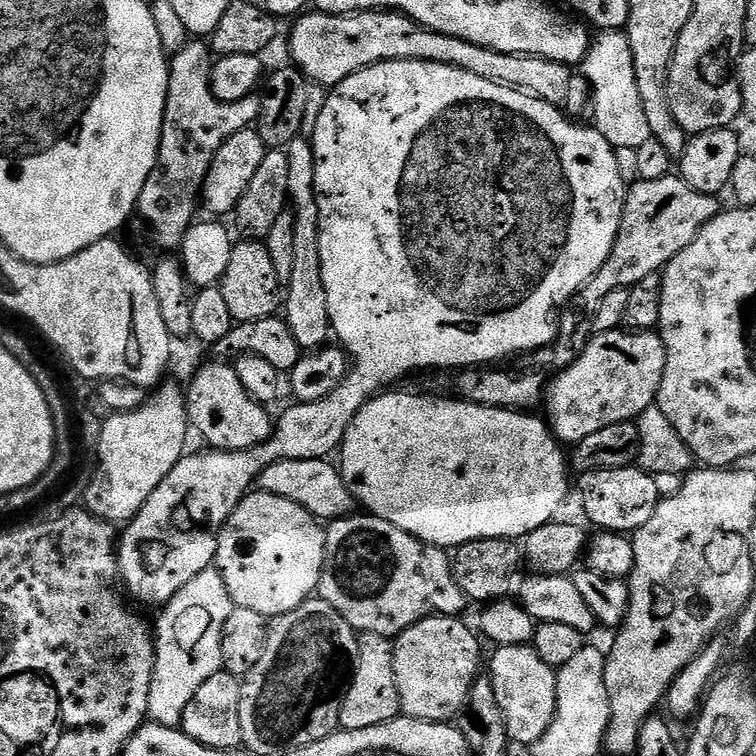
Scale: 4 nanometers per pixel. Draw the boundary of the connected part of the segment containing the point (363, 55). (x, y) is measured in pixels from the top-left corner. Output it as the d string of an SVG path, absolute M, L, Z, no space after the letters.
M319 10L309 11L295 21L292 28L292 60L313 85L335 86L341 84L350 74L363 68L374 66L387 60L421 60L422 62L438 62L446 66L454 66L462 70L470 70L470 74L478 74L478 78L486 78L495 84L504 84L507 88L519 88L522 92L531 92L540 100L569 113L585 111L590 100L588 81L573 65L547 60L541 56L519 56L518 54L502 54L498 50L490 50L486 46L478 46L462 38L454 38L450 34L440 34L414 22L399 10L373 10L371 12L353 12L342 16L333 16L331 12Z

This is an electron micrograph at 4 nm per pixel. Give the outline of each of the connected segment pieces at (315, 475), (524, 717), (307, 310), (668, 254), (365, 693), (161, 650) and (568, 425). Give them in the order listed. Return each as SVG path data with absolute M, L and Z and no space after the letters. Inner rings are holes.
M331 459L323 460L283 460L274 462L262 470L258 481L259 491L274 494L278 498L286 498L306 509L311 516L321 522L340 520L344 516L353 515L354 497L344 475Z
M526 644L499 645L492 656L490 679L498 706L502 706L504 725L508 727L508 739L513 745L530 746L550 730L550 722L556 713L557 669L546 666L536 651Z
M296 137L288 144L286 149L289 163L289 185L287 187L289 201L295 214L294 228L294 271L288 281L286 295L284 298L284 319L288 323L288 328L294 334L295 341L298 342L302 350L318 350L327 345L328 336L331 337L331 316L329 314L329 302L326 297L326 286L322 280L321 250L318 248L318 238L320 237L320 215L318 214L318 193L316 190L316 158L314 156L311 141L307 137Z
M670 174L666 178L657 180L637 179L635 183L633 188L631 185L627 189L624 198L624 213L618 230L618 238L614 242L614 250L610 254L610 258L606 258L606 262L598 270L598 274L594 274L594 278L590 281L593 297L605 296L619 288L633 288L638 282L642 282L642 278L657 275L675 256L682 254L682 250L686 250L686 246L690 246L690 242L694 242L694 238L702 230L702 226L706 226L706 222L713 220L718 211L716 196L707 196L694 190L679 175Z
M359 633L358 654L352 670L352 681L346 698L342 702L340 728L343 730L363 730L365 726L378 726L390 722L390 718L401 715L398 682L394 678L393 641L382 634Z
M215 567L198 578L190 578L168 604L159 609L160 621L154 624L156 661L150 682L150 706L147 719L162 727L174 728L183 721L190 698L224 666L222 662L222 626L230 618L234 605L226 582Z
M617 330L614 332L598 332L591 337L588 345L579 349L576 361L563 372L551 377L546 388L547 423L556 435L557 440L568 446L582 442L582 438L590 438L605 426L614 426L614 422L635 421L647 408L656 403L656 395L666 370L666 350L664 341L655 331L633 332Z

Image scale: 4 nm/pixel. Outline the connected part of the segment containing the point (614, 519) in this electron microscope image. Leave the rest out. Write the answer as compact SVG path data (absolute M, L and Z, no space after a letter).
M639 466L630 468L603 468L597 472L585 472L580 479L580 500L584 503L584 512L588 515L587 523L593 524L593 529L606 532L622 532L634 534L646 522L650 522L650 514L660 505L662 499L657 477L651 472L644 471Z

